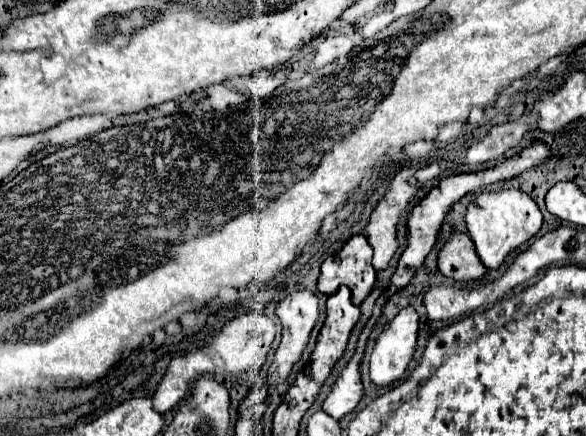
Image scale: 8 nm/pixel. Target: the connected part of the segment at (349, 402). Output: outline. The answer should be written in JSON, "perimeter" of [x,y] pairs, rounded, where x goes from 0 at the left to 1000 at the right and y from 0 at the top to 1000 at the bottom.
{"perimeter":[[[642,697],[638,702],[638,720],[631,729],[631,739],[621,748],[614,775],[611,775],[611,798],[608,798],[608,812],[601,817],[601,826],[594,830],[594,839],[587,844],[584,862],[573,872],[567,899],[560,904],[560,913],[553,917],[553,945],[563,950],[567,959],[580,963],[584,954],[590,954],[594,945],[601,945],[618,908],[621,908],[621,885],[618,885],[618,862],[614,862],[614,830],[618,830],[618,817],[621,817],[621,803],[625,803],[625,784],[628,784],[628,771],[635,761],[635,748],[638,739],[645,734],[645,725],[652,720],[652,706],[655,697]]]}

